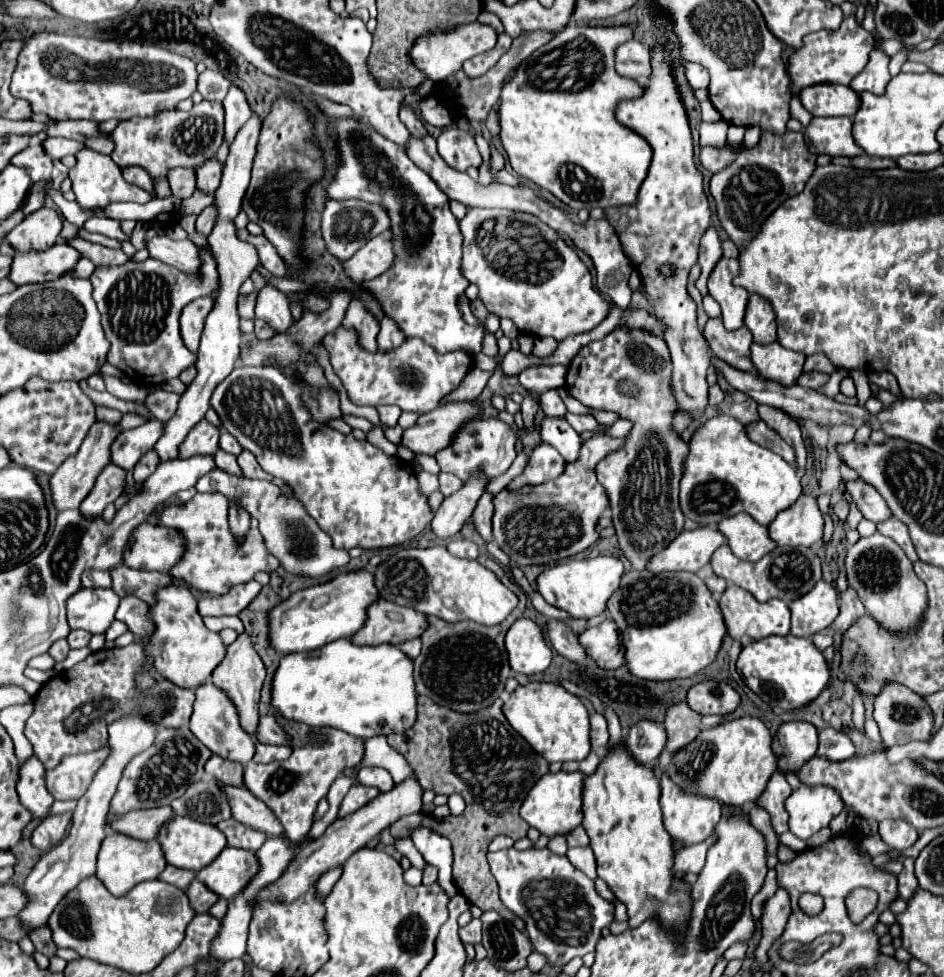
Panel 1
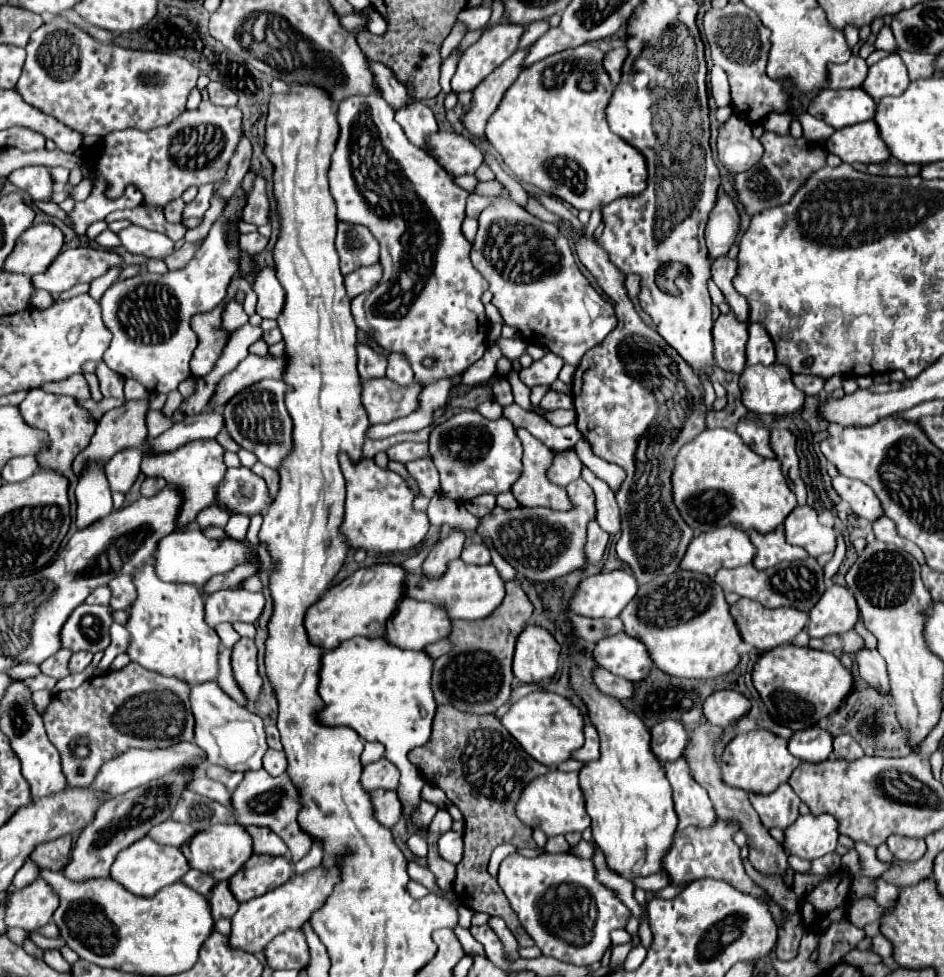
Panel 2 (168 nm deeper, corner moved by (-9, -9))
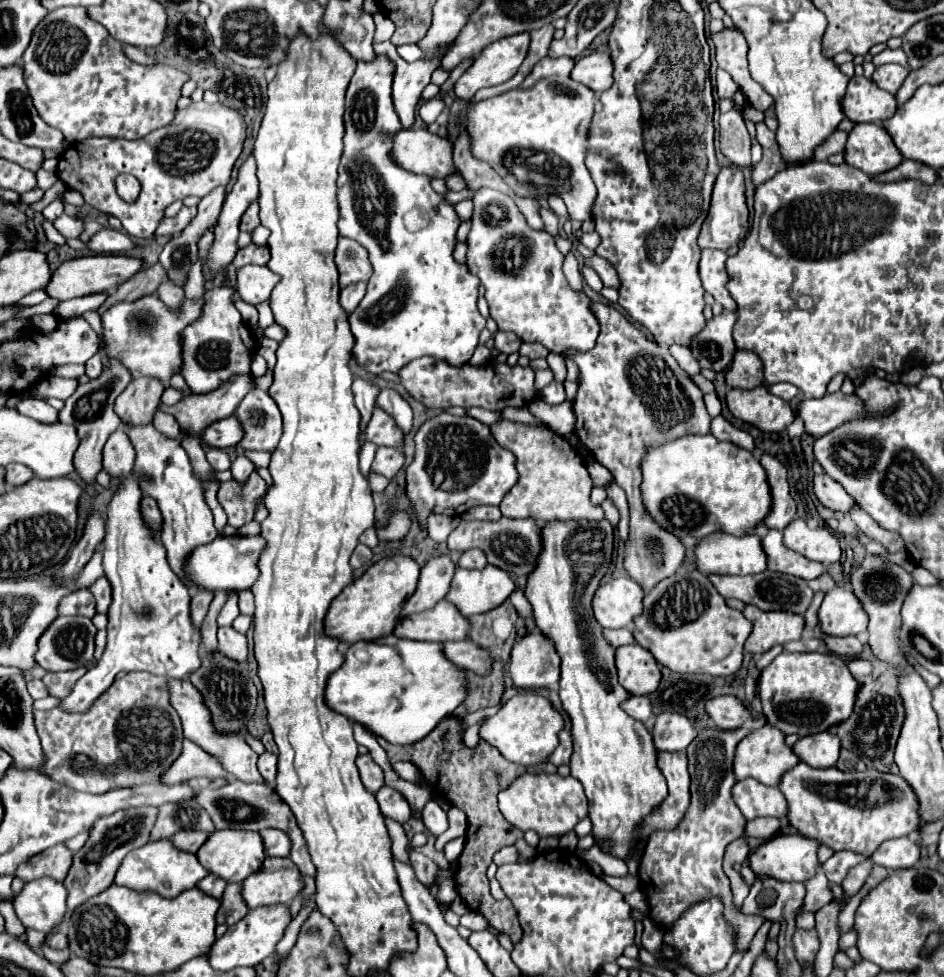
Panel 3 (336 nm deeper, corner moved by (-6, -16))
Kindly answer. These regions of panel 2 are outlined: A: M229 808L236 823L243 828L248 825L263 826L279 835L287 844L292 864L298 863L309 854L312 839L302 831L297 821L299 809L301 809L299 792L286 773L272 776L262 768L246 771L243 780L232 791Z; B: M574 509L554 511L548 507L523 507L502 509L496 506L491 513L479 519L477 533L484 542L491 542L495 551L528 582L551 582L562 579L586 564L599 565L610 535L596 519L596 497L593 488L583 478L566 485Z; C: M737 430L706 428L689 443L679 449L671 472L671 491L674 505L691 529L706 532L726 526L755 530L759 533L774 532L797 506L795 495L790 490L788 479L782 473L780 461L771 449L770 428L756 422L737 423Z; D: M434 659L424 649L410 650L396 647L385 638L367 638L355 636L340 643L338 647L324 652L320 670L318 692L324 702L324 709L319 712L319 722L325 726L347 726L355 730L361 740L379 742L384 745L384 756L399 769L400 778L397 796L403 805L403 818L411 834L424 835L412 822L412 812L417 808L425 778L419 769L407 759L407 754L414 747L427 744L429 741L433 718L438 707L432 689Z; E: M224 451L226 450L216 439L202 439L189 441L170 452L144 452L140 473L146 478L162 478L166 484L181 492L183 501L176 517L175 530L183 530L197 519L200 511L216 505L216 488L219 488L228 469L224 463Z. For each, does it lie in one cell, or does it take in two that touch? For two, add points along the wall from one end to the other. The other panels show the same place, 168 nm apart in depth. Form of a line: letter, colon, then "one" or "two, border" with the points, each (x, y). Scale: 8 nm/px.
A: one
B: two, border (595, 518), (586, 525), (583, 543), (586, 563)
C: two, border (736, 431), (740, 438), (760, 456), (775, 458)
D: one
E: one

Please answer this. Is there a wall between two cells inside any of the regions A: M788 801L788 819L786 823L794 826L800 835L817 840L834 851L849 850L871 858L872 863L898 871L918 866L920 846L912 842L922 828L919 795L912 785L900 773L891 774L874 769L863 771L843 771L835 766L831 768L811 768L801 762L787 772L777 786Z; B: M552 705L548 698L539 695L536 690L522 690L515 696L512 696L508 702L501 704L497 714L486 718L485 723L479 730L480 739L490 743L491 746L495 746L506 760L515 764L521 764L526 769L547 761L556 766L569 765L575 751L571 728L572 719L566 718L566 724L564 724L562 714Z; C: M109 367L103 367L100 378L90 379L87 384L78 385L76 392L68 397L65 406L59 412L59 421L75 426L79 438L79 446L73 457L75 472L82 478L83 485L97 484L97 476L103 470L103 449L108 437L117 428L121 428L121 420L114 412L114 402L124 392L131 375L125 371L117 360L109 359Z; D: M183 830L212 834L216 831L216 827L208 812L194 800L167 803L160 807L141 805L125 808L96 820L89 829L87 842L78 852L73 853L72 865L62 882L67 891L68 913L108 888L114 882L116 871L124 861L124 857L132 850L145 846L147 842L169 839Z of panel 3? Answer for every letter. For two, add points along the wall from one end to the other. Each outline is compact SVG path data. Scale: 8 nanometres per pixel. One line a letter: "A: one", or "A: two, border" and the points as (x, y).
A: two, border (911, 837), (898, 836), (886, 839), (870, 857)
B: two, border (564, 724), (558, 735), (558, 746), (547, 758), (548, 760)
C: one
D: two, border (158, 807), (157, 817), (150, 832), (151, 840)

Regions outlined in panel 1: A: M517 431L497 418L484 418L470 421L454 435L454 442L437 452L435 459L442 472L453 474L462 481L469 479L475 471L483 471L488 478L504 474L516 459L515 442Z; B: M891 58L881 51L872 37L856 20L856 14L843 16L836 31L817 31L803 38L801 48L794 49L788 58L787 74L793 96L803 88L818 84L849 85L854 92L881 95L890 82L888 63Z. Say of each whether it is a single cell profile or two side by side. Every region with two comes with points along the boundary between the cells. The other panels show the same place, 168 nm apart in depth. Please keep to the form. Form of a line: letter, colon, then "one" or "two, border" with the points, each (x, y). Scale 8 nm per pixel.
A: one
B: two, border (877, 47), (868, 55), (865, 65), (849, 82), (849, 85)

